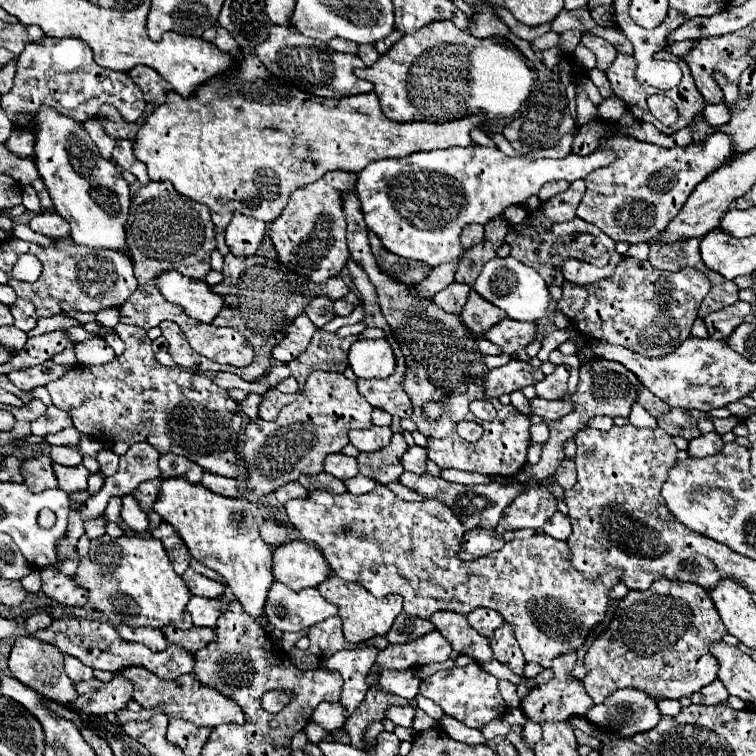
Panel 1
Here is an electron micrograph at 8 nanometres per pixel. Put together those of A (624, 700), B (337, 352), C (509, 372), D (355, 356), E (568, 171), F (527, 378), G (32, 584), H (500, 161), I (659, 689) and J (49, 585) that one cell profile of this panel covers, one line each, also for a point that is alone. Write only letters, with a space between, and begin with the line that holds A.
A
B
C F
D
E H
G
I
J

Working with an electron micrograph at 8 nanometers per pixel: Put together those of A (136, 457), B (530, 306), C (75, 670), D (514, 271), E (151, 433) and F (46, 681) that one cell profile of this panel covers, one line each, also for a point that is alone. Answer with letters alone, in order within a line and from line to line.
A
B D
C
E
F

